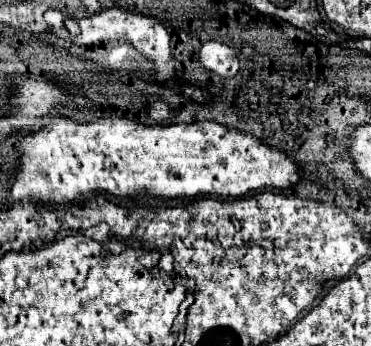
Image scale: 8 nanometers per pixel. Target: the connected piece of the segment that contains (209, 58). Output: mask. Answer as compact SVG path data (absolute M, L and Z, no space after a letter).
M210 40L203 43L199 60L202 60L202 64L206 64L206 68L215 70L215 73L222 78L232 78L240 70L236 50L218 41Z

